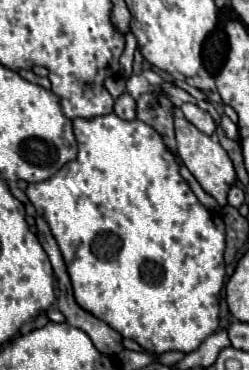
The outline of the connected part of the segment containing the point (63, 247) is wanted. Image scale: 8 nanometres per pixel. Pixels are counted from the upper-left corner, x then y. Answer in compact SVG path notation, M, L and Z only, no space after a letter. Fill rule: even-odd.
M114 113L92 117L92 119L76 119L74 121L74 135L78 141L78 157L64 165L54 177L42 181L42 183L30 183L26 187L26 195L36 207L38 215L44 215L48 221L52 235L60 243L60 251L64 255L68 275L72 279L74 287L74 299L84 311L100 317L106 321L112 329L116 329L122 337L126 339L136 339L138 345L142 345L146 351L152 353L166 353L166 351L182 351L190 353L198 349L198 345L212 335L218 329L218 311L220 311L220 291L224 285L224 247L226 247L226 231L224 231L224 221L214 217L192 193L188 181L180 175L180 165L176 157L170 153L166 147L162 135L158 131L152 131L146 123L134 119L134 121L124 121L116 117Z

